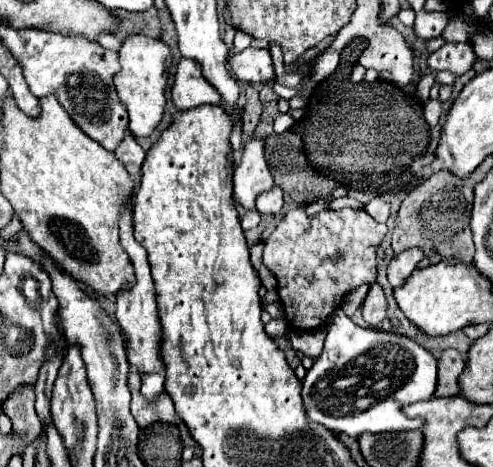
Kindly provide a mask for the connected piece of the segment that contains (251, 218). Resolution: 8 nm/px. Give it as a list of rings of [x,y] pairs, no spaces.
[[[246,211],[246,213],[242,215],[242,219],[240,219],[240,225],[242,225],[244,231],[254,229],[258,223],[260,223],[260,213],[256,213],[256,211]]]

